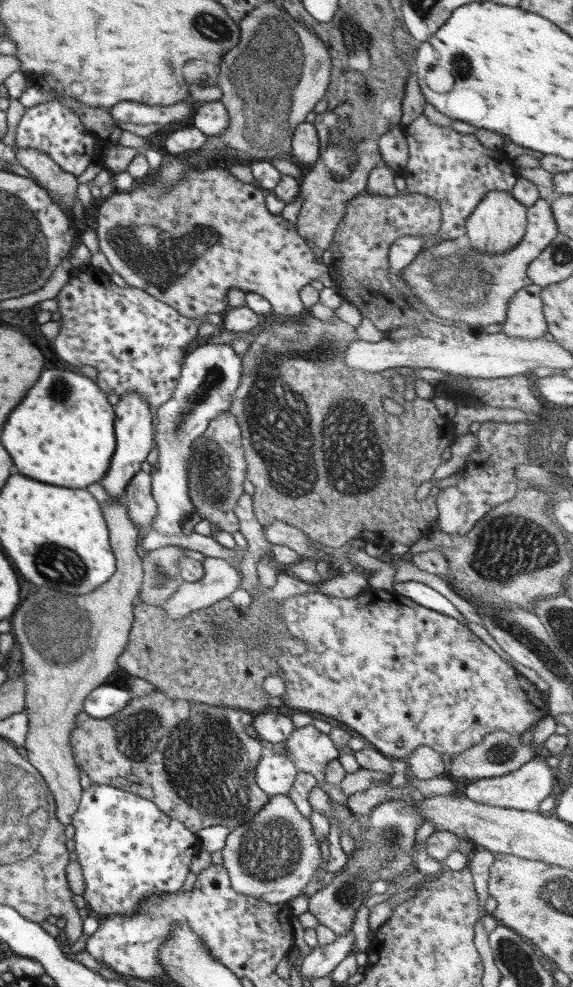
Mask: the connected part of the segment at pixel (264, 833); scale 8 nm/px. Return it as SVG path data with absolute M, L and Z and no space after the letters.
M272 796L268 804L260 809L248 823L234 829L227 836L223 848L223 865L228 871L232 888L240 894L253 896L272 904L288 903L308 886L308 882L317 874L318 867L323 863L321 843L318 842L309 818L297 810L288 796Z

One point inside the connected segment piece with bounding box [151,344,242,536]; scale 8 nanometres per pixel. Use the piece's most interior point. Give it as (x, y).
(210, 374)

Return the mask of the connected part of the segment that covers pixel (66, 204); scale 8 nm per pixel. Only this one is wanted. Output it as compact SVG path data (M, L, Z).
M19 148L16 162L24 166L42 187L52 191L62 203L62 210L72 211L77 197L78 178L60 168L56 161L35 148Z

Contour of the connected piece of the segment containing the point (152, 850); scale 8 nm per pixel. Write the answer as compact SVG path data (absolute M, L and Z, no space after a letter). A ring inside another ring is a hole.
M90 784L90 788L82 790L80 805L71 824L76 831L70 846L78 855L77 861L82 867L86 883L82 896L91 914L100 919L110 915L135 915L144 899L178 892L190 871L190 860L197 854L200 845L195 833L179 820L164 814L151 801L111 785Z

